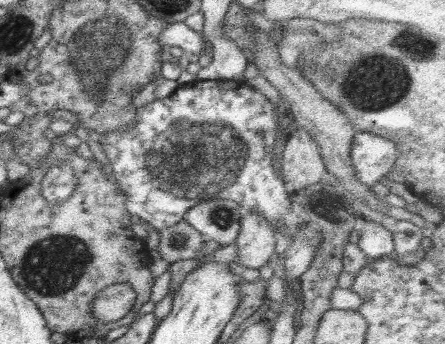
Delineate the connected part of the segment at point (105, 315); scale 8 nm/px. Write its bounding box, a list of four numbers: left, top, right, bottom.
[90,284,136,322]

